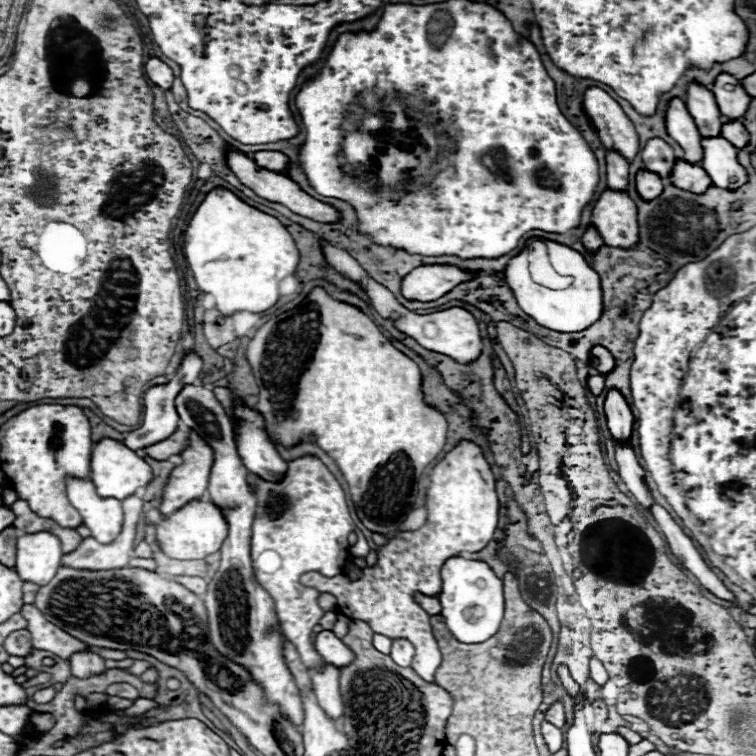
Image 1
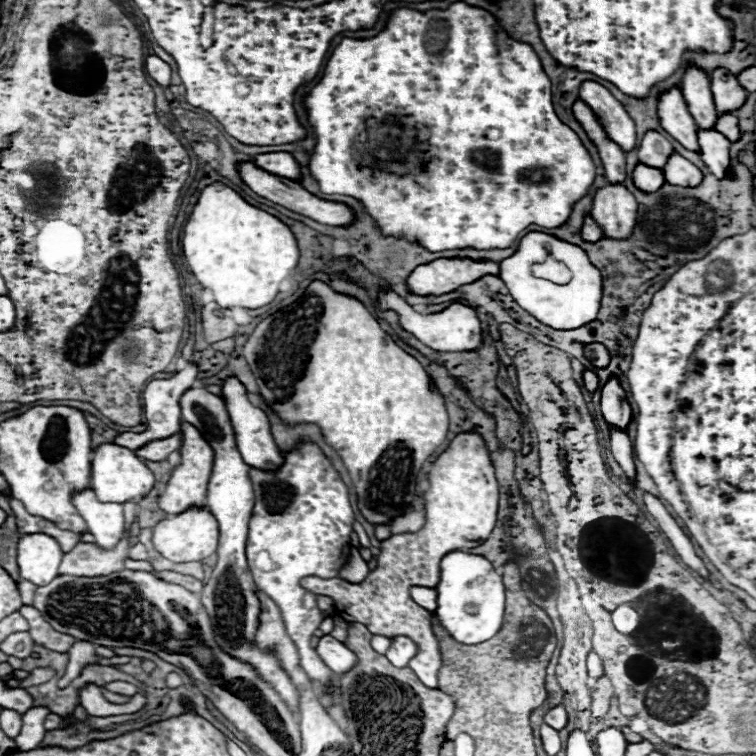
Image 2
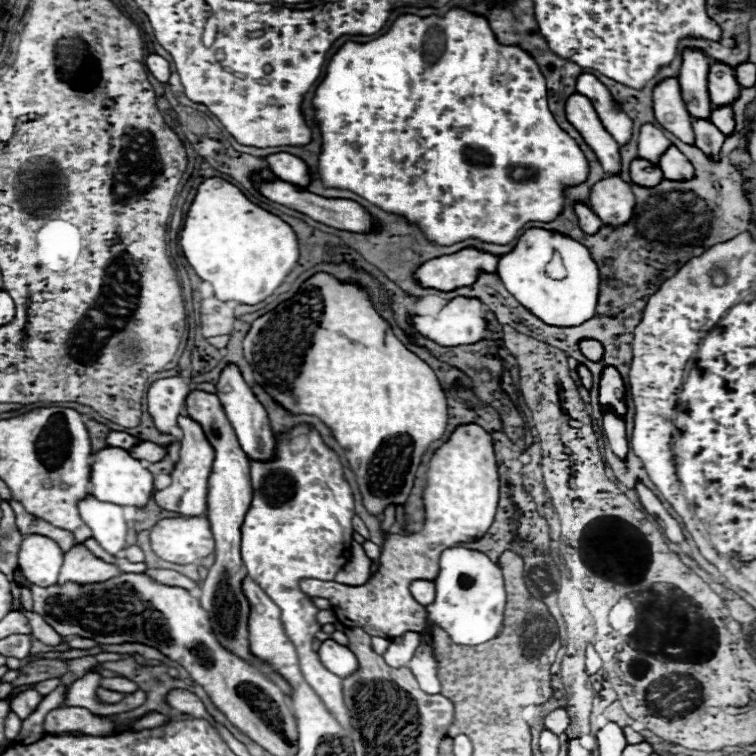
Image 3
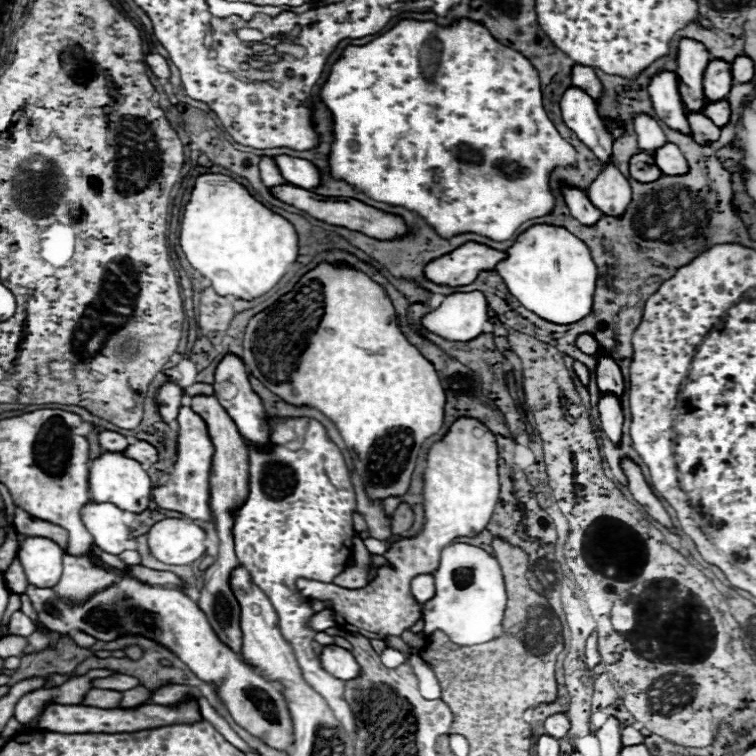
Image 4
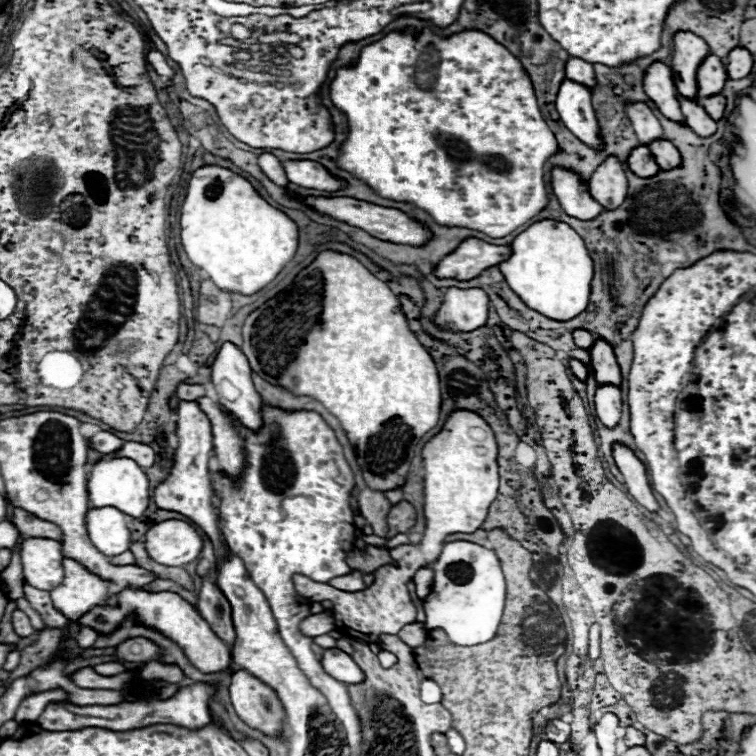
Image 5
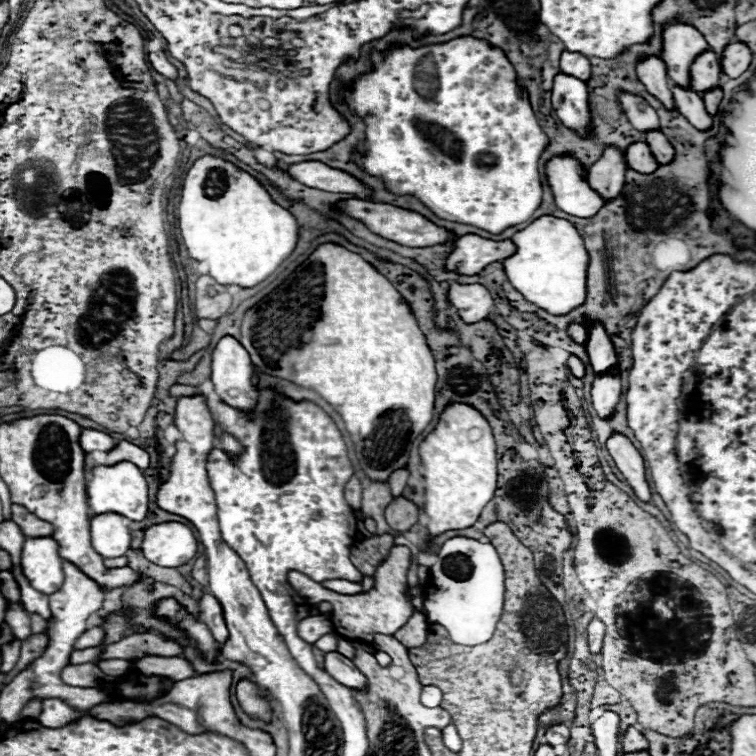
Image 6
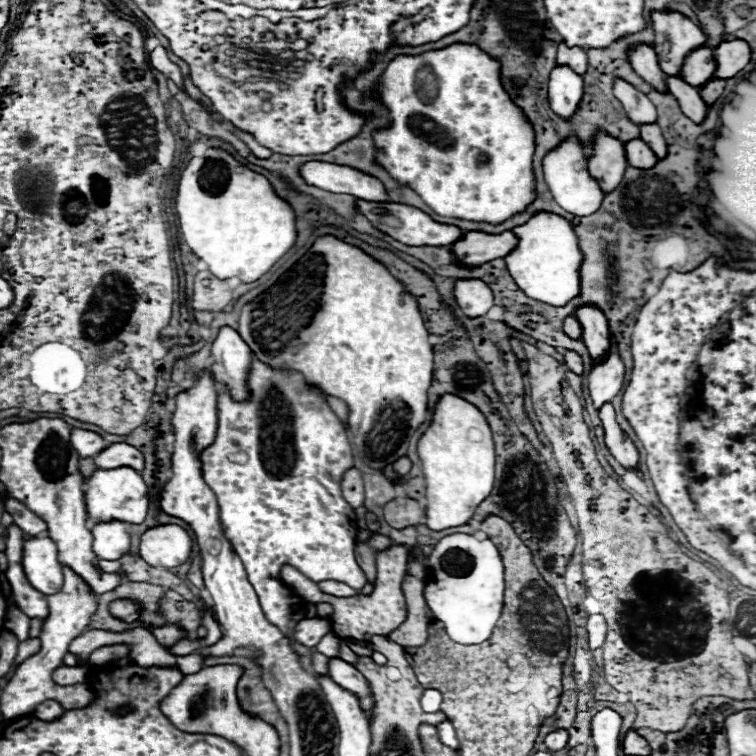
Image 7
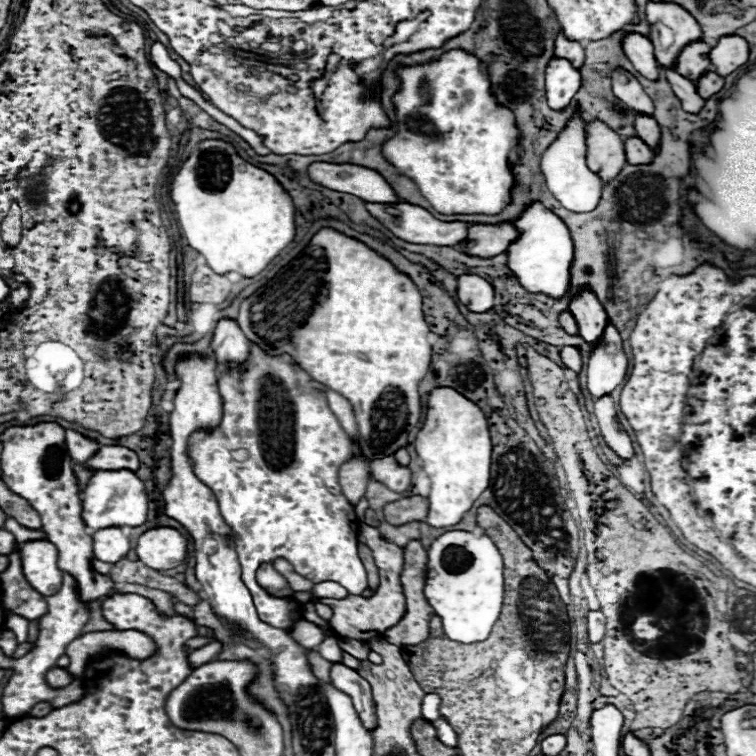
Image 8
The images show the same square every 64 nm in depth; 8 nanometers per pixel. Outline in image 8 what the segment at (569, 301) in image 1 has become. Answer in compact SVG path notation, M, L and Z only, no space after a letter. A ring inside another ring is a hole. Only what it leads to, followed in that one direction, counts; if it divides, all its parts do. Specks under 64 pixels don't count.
M540 202L524 208L522 216L514 222L518 230L516 242L508 246L508 266L518 276L520 284L530 292L544 292L552 298L560 298L568 290L570 262L572 262L572 238L566 224L556 218Z

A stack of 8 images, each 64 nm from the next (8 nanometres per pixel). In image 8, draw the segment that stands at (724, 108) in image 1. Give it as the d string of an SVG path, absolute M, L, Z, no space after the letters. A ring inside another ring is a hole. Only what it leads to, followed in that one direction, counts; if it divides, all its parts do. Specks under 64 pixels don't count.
M704 40L684 46L684 50L680 52L680 58L676 58L674 70L690 78L692 82L698 80L706 70L712 68L708 60L708 52L710 52L710 46Z

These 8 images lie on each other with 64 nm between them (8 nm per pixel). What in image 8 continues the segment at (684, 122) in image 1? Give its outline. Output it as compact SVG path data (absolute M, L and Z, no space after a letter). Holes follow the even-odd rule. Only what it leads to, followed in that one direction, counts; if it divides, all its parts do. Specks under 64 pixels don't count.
M630 32L622 38L622 50L634 68L648 80L658 80L658 62L654 58L654 48L648 36Z

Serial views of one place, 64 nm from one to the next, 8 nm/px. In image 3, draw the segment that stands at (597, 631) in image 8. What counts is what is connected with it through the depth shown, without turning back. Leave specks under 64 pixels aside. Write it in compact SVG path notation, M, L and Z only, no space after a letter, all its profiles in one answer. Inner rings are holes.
M590 642L588 648L586 648L586 670L588 670L588 674L594 674L600 668L602 668L602 660L600 660L600 656L596 654L596 650L594 650L592 642Z

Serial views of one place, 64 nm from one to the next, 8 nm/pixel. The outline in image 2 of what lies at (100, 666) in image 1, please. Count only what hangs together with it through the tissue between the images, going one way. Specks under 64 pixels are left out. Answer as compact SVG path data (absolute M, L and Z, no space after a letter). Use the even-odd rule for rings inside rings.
M76 640L72 644L72 648L68 650L68 656L69 660L66 666L66 674L58 682L59 689L64 689L73 679L78 677L86 665L99 664L99 656L94 654L94 646L90 642Z

